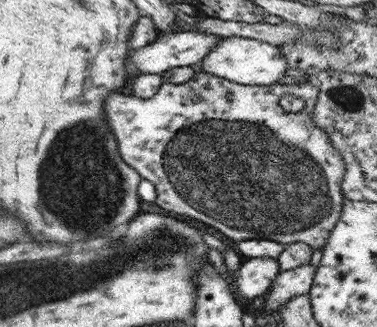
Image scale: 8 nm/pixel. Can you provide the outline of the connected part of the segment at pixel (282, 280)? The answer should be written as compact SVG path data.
M307 263L289 271L280 271L267 290L263 311L276 311L287 299L308 293L316 267Z

